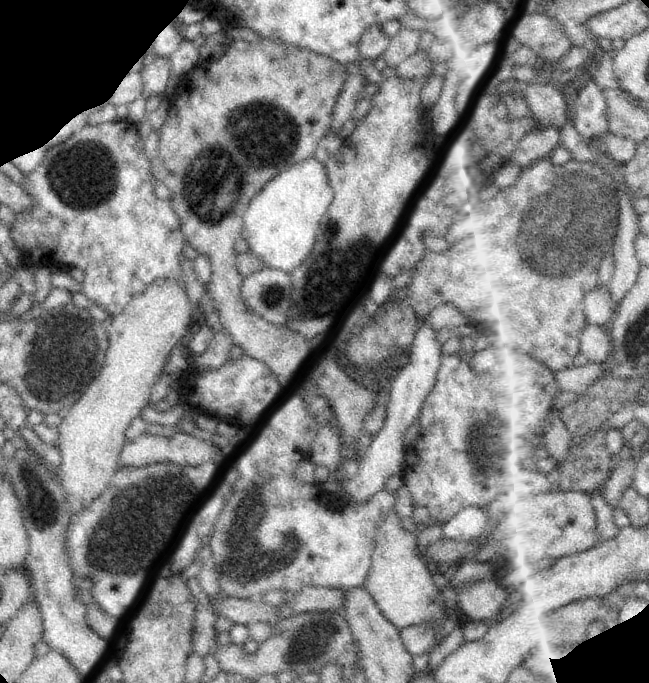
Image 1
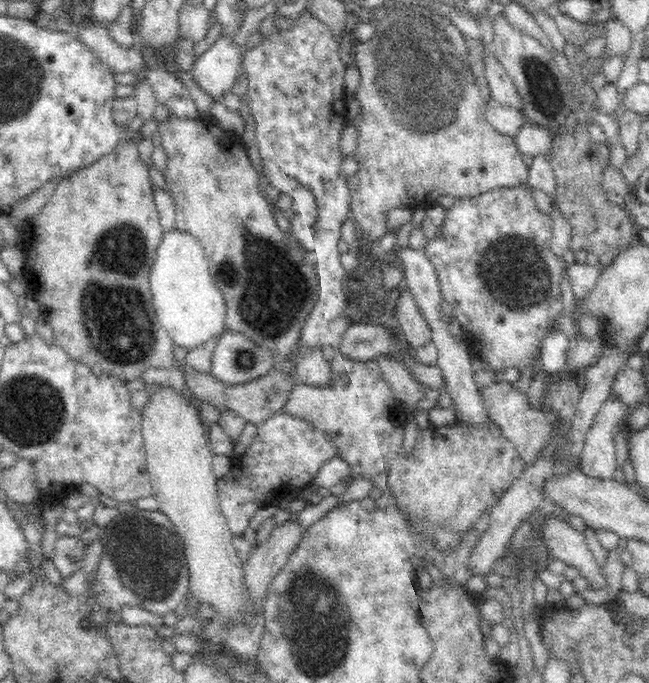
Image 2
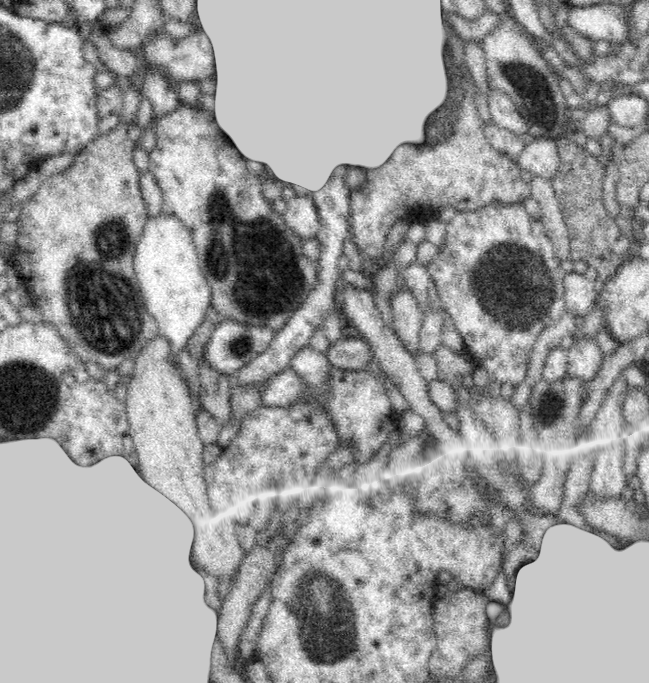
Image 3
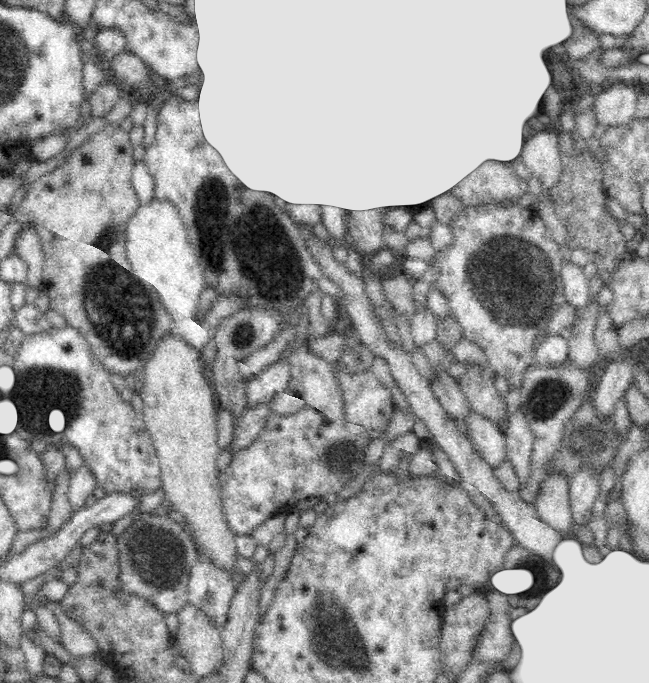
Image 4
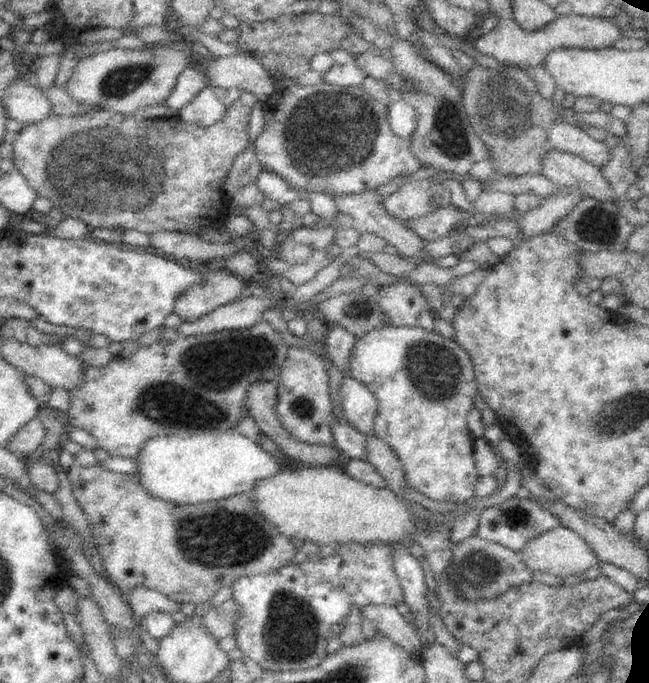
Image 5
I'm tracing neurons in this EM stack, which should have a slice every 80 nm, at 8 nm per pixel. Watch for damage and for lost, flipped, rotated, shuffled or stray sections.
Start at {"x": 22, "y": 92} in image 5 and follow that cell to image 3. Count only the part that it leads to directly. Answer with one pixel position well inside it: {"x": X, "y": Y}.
{"x": 469, "y": 0}

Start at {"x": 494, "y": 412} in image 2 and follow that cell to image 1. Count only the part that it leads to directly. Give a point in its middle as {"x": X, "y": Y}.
{"x": 399, "y": 584}

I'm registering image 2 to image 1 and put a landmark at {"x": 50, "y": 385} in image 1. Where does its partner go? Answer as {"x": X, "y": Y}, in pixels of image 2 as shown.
{"x": 157, "y": 581}

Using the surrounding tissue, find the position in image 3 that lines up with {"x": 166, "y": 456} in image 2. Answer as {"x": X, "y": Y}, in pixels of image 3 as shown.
{"x": 155, "y": 445}

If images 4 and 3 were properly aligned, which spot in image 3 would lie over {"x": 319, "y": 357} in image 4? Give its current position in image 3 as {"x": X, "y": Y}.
{"x": 323, "y": 364}

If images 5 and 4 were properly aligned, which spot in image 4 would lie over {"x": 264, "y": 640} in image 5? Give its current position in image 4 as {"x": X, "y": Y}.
{"x": 32, "y": 375}

